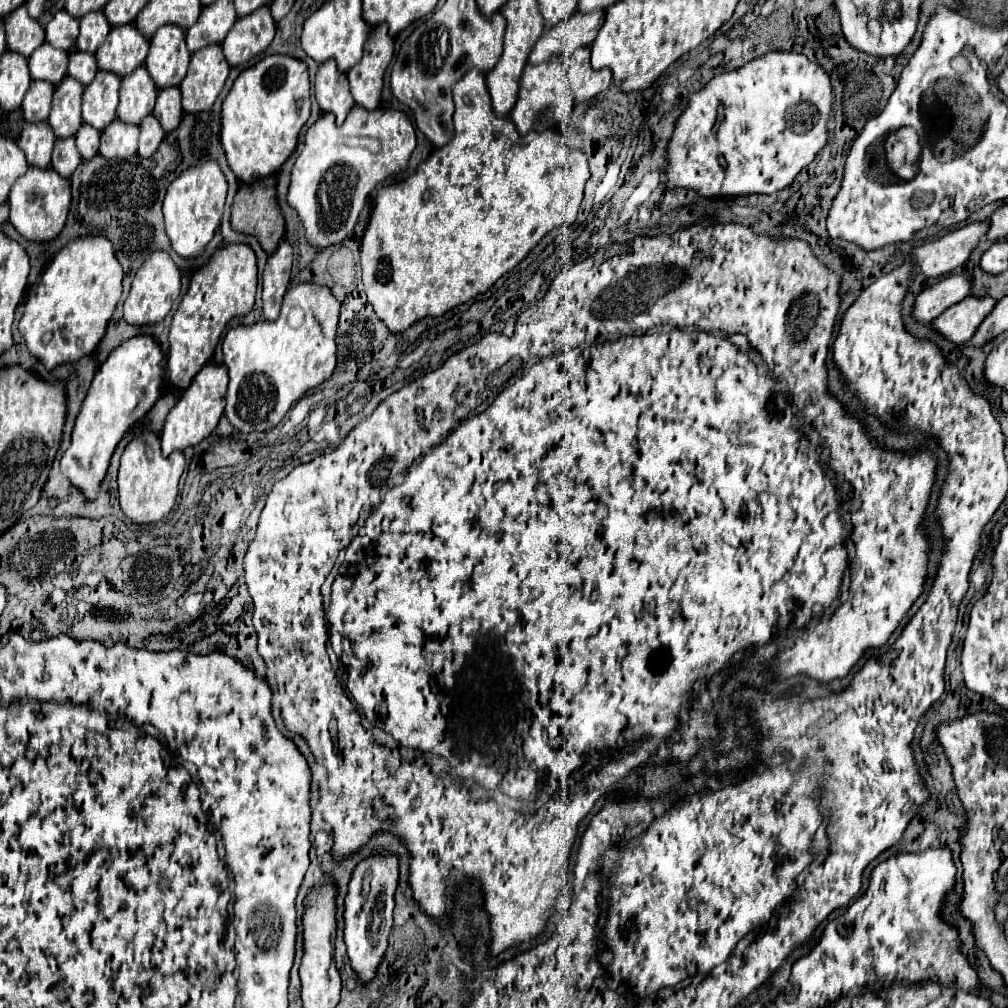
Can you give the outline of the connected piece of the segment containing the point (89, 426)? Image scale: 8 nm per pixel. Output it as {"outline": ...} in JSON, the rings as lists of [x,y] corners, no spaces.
{"outline":[[[138,335],[116,347],[110,357],[100,365],[92,379],[84,405],[72,429],[72,441],[62,455],[62,475],[68,479],[84,501],[96,501],[102,481],[108,473],[110,459],[126,435],[126,431],[142,419],[162,393],[162,351],[154,337]]]}

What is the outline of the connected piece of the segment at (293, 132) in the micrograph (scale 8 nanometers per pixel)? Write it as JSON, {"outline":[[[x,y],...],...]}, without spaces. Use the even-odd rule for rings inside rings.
{"outline":[[[268,55],[238,75],[222,105],[224,151],[230,169],[244,183],[276,173],[296,149],[298,133],[310,117],[310,81],[302,61]]]}

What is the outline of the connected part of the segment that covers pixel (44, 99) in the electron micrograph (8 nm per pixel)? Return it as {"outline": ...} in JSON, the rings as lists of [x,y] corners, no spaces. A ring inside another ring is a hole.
{"outline":[[[32,81],[24,101],[22,101],[22,113],[26,121],[46,121],[50,113],[50,101],[52,101],[54,85],[48,81]]]}

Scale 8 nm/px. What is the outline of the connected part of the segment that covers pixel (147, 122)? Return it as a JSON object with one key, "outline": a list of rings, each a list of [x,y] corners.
{"outline":[[[154,115],[144,117],[144,121],[140,123],[140,143],[138,143],[138,155],[140,157],[150,157],[158,145],[164,139],[164,129],[160,127],[160,123],[156,121]]]}

